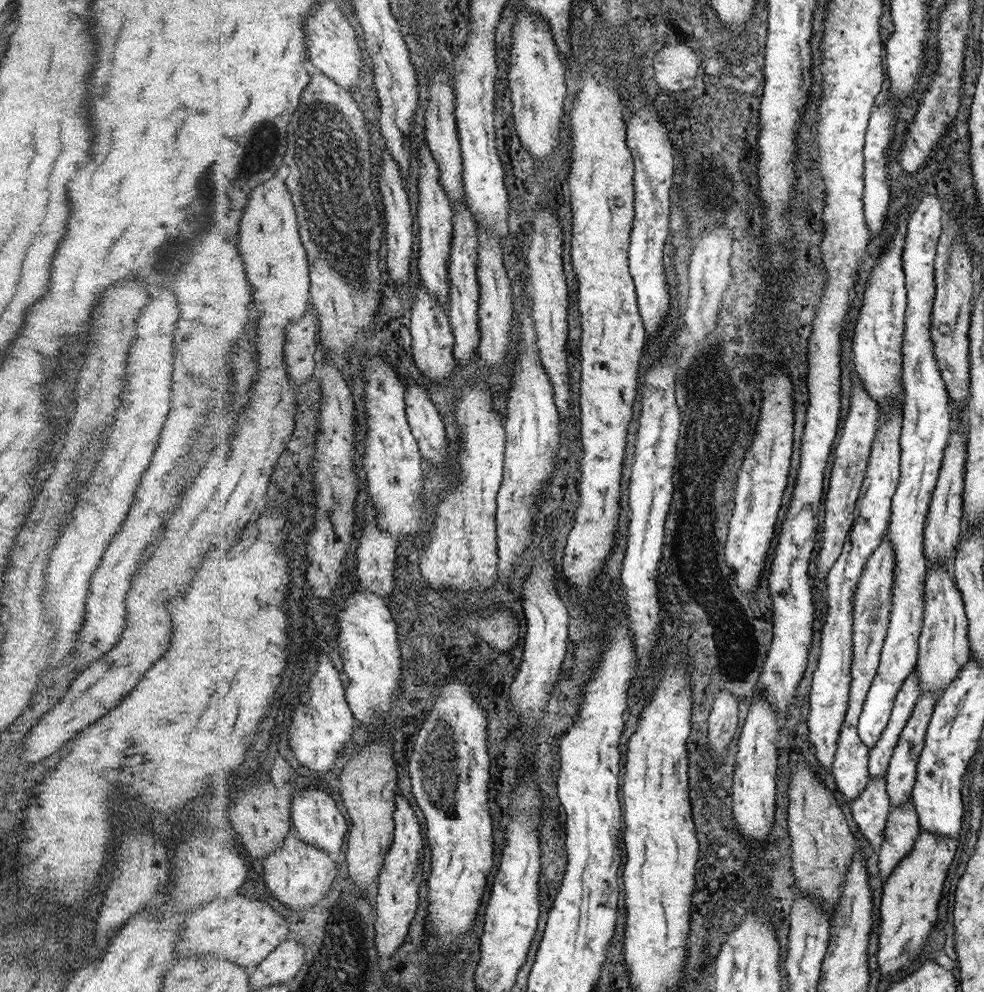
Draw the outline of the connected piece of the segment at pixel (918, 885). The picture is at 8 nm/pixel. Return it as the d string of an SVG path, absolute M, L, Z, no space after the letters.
M924 829L918 831L918 841L914 849L893 874L883 883L884 894L880 906L880 934L878 937L878 966L882 976L896 976L908 967L917 965L916 960L928 940L932 940L932 928L940 924L940 904L946 901L946 894L952 875L952 864L956 864L956 852L960 852L960 840L946 839Z

